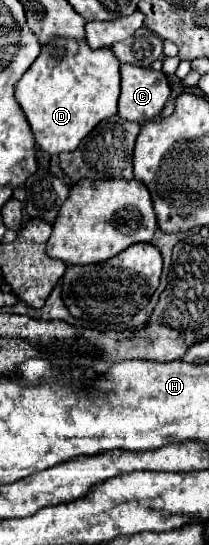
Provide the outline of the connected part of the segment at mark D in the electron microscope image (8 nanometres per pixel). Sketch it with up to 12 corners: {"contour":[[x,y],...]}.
{"contour":[[66,38],[16,84],[36,146],[74,152],[118,112],[120,62]]}

